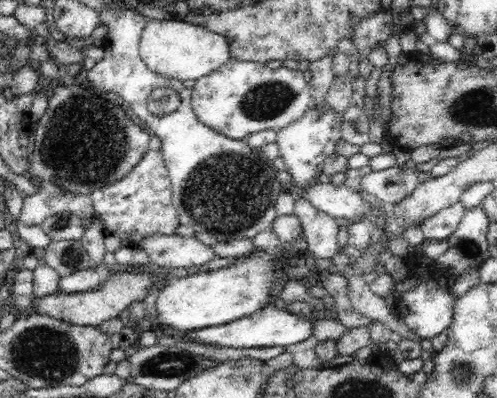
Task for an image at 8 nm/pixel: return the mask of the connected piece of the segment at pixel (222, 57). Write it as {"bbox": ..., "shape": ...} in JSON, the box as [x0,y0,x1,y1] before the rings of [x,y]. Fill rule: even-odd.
{"bbox":[138,20,231,81],"shape":[[[148,20],[143,27],[138,51],[142,61],[151,72],[177,81],[195,80],[207,76],[231,60],[230,45],[227,39],[204,26],[188,22]]]}

